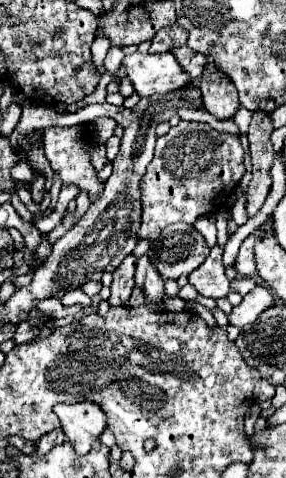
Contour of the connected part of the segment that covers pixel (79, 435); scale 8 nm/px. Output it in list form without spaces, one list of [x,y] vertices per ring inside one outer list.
[[[57,403],[55,415],[61,421],[61,429],[67,435],[67,439],[73,443],[75,451],[85,455],[91,445],[99,439],[107,425],[107,417],[103,409],[95,403]]]

